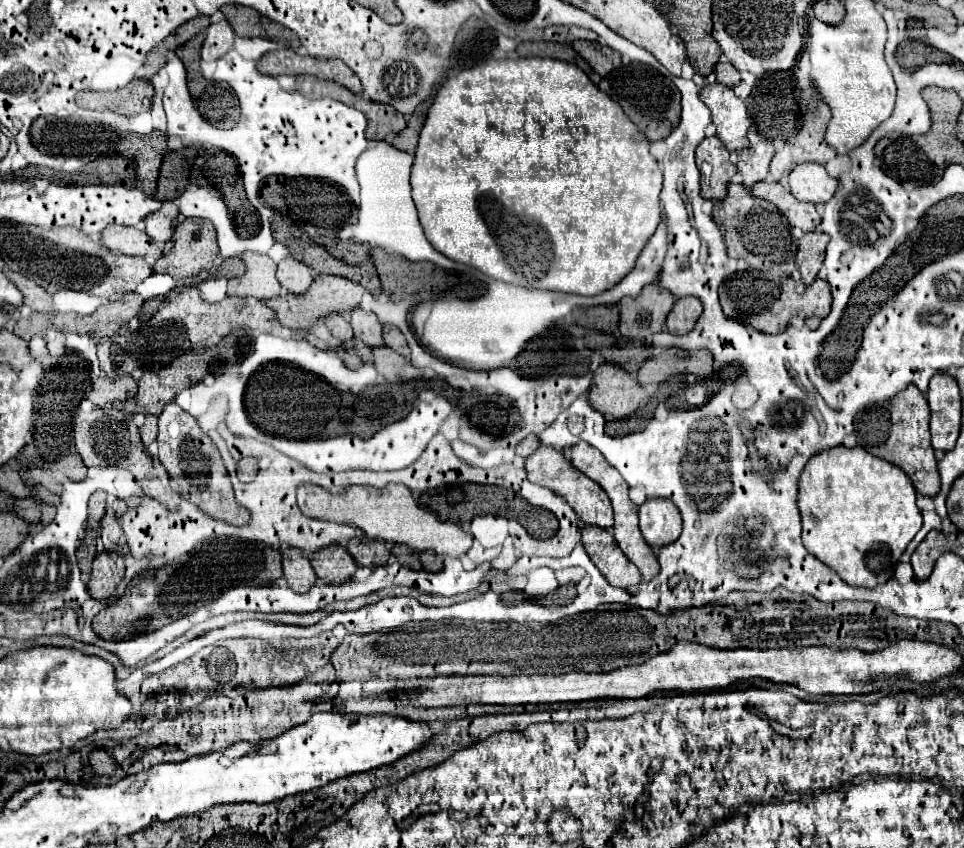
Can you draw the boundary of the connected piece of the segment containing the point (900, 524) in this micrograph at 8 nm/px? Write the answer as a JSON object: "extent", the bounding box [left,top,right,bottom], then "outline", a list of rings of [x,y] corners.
{"extent":[798,447,922,587],"outline":[[[834,447],[808,461],[800,477],[798,505],[802,515],[804,547],[854,587],[876,587],[886,583],[900,561],[900,555],[922,527],[912,481],[896,465],[870,455],[864,447]]]}

